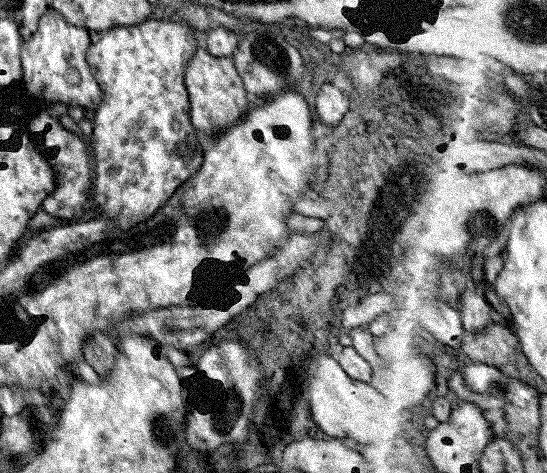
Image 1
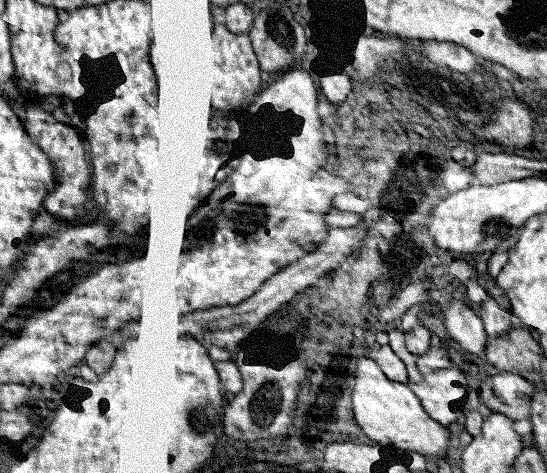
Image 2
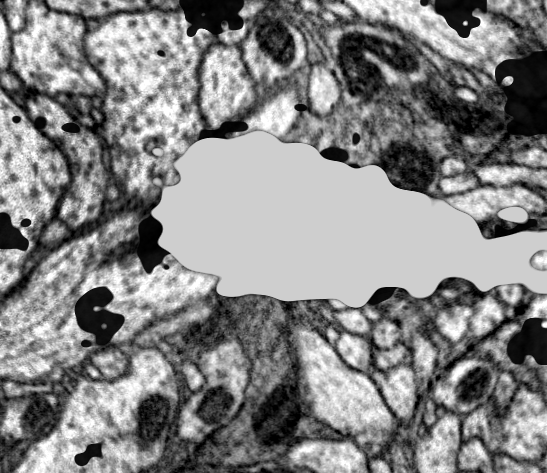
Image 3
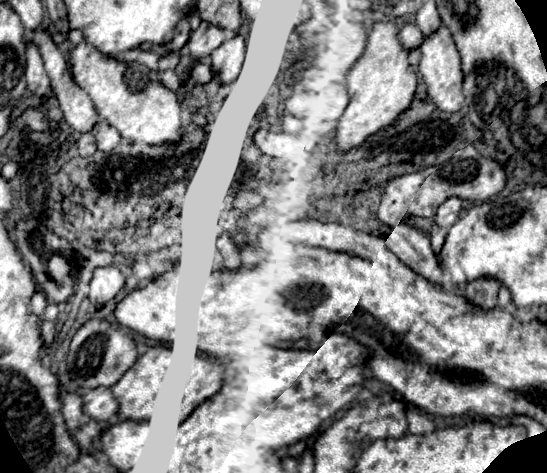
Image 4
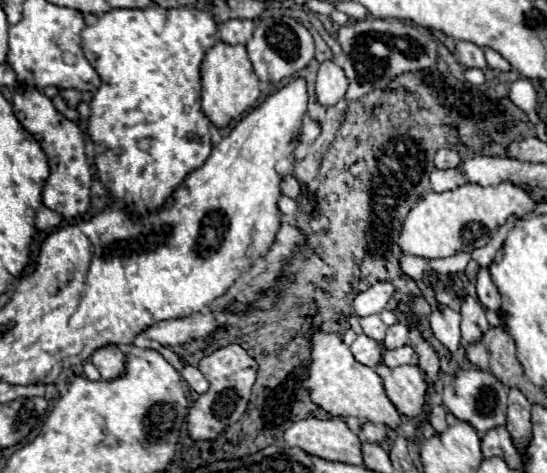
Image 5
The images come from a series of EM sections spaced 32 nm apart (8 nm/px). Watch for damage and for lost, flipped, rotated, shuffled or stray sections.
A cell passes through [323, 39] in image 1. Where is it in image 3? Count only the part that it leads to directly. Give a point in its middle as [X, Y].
[310, 4]

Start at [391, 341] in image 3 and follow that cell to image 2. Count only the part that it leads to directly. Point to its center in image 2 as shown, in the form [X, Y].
[418, 340]

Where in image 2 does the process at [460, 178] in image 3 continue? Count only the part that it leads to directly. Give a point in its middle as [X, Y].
[458, 178]

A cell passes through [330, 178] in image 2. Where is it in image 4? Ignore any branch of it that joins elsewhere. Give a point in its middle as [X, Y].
[230, 254]

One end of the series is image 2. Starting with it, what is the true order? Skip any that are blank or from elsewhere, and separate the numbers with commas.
2, 1, 4, 5, 3

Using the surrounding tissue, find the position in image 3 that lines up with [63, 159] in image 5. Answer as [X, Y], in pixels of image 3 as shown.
[84, 164]

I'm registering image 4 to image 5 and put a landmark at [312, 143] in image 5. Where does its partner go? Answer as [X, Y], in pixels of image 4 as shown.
[157, 263]

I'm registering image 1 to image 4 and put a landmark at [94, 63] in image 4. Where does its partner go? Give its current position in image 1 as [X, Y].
[515, 192]

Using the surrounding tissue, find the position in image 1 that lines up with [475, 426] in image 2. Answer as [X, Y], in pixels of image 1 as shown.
[442, 411]

